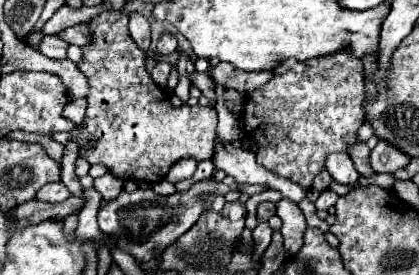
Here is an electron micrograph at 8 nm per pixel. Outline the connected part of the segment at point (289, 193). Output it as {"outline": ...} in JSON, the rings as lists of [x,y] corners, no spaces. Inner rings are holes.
{"outline":[[[229,143],[215,147],[213,155],[215,169],[223,169],[227,175],[235,177],[237,183],[247,183],[247,185],[267,185],[269,189],[279,191],[285,199],[299,203],[307,197],[307,191],[301,189],[295,181],[277,177],[275,173],[269,173],[263,165],[255,161],[253,151],[245,149],[235,149]]]}

